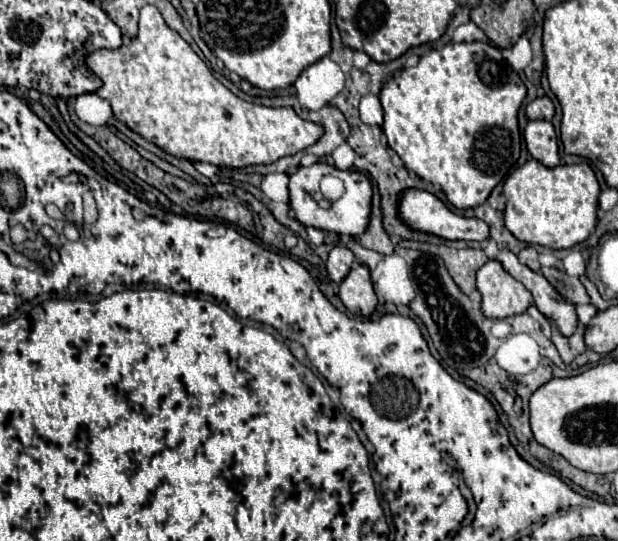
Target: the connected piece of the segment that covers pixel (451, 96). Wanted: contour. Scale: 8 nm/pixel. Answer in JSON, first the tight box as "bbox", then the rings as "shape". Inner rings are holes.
{"bbox":[380,41,526,209],"shape":[[[474,41],[474,43],[448,43],[440,51],[430,51],[426,55],[422,55],[418,65],[404,69],[398,77],[392,77],[388,83],[384,83],[382,93],[380,93],[380,101],[382,101],[382,107],[384,107],[384,125],[382,125],[382,129],[384,129],[386,137],[388,137],[388,147],[398,153],[398,157],[406,165],[406,169],[414,171],[426,183],[440,185],[442,191],[446,193],[450,205],[454,205],[456,209],[474,209],[474,207],[482,205],[488,199],[492,189],[502,179],[508,177],[508,173],[514,169],[514,163],[520,157],[520,141],[522,139],[520,139],[520,129],[518,129],[518,109],[520,109],[524,97],[526,97],[526,85],[522,83],[518,73],[506,63],[506,59],[500,53],[500,49],[496,49],[490,43],[482,43],[482,41]]]}

